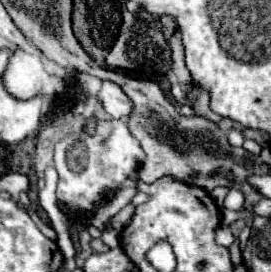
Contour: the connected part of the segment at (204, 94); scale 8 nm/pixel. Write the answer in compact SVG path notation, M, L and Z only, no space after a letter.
M193 83L193 89L187 89L187 93L185 93L185 101L193 107L195 115L207 117L209 121L215 121L215 123L221 121L221 117L215 115L211 111L211 107L209 107L209 91L207 89L203 89L203 87L199 87L199 85Z

